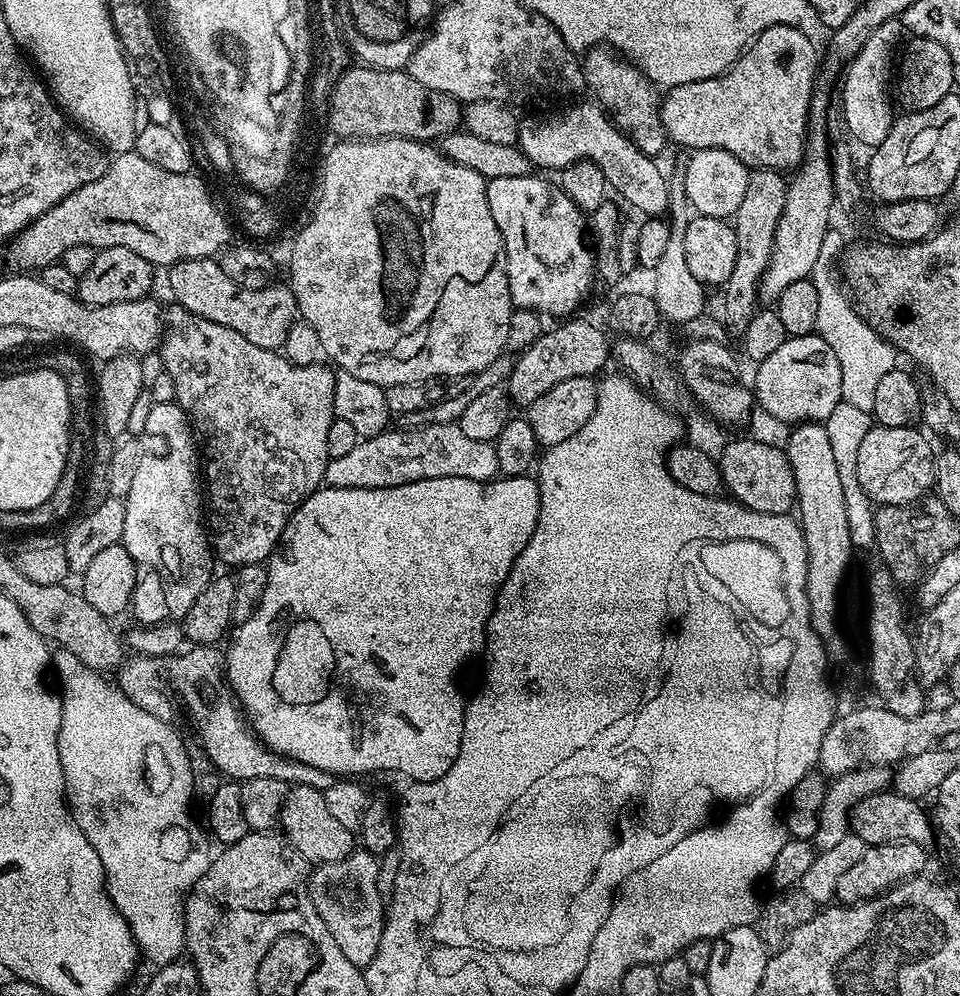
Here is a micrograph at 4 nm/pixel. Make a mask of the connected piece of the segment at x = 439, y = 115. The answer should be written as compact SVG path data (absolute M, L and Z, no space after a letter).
M349 66L337 80L332 122L338 132L345 132L349 135L372 133L377 139L385 136L401 136L407 140L439 142L443 136L461 127L462 104L450 94L430 90L430 86L422 86L422 82L415 80L406 70Z

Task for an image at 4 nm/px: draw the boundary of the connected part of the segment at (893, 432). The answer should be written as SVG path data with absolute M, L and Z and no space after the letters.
M873 426L869 430L866 438L859 443L857 470L858 483L873 505L912 506L925 499L933 491L936 482L934 474L936 458L931 442L933 443L916 426L910 428Z

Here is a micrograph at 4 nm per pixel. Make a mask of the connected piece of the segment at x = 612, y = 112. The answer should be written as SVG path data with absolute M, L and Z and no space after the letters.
M592 50L583 57L584 82L593 92L595 103L610 117L612 123L631 137L646 155L656 158L665 151L666 137L660 127L661 93L639 68L608 50Z

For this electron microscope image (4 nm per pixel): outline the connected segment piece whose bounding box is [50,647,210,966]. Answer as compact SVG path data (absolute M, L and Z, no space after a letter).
M57 647L51 653L50 664L56 668L56 676L60 679L59 695L62 697L60 709L62 710L62 722L60 723L60 733L58 734L58 754L62 758L62 774L64 775L64 795L67 799L72 819L86 834L90 846L98 850L98 858L102 858L104 867L104 879L108 889L108 896L118 905L120 912L124 915L124 920L130 926L132 936L136 940L139 951L144 952L153 960L153 965L173 964L175 960L181 959L184 947L184 901L188 898L198 878L206 874L210 863L208 856L208 840L210 836L203 827L196 825L196 820L192 817L192 760L188 757L188 752L184 749L184 744L180 741L180 736L167 724L160 720L157 714L146 714L142 706L134 706L130 698L121 692L115 683L112 684L101 673L95 672L93 668L86 667L81 660L74 658L70 650Z

